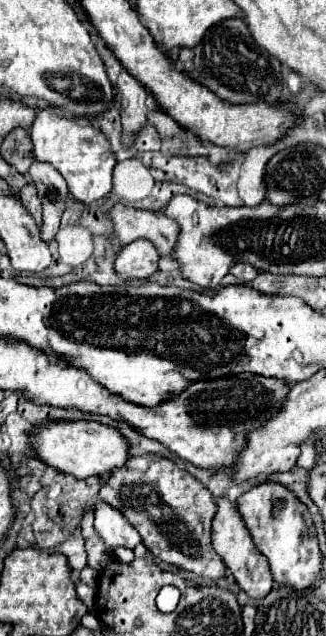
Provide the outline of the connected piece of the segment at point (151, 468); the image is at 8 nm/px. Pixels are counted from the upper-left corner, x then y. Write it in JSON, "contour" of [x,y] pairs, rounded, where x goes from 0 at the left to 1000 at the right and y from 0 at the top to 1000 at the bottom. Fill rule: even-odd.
{"contour":[[[402,719],[390,734],[347,741],[304,785],[365,800],[439,844],[445,860],[549,895],[666,914],[690,907],[690,885],[647,860],[660,788],[647,772],[506,719]]]}

